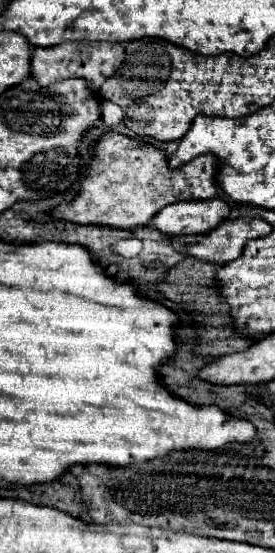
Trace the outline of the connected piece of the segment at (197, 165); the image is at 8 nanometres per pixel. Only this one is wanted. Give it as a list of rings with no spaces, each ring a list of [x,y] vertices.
[[[117,132],[103,134],[93,146],[93,160],[87,166],[87,174],[71,202],[63,202],[57,210],[51,210],[53,218],[77,224],[95,224],[109,228],[137,228],[147,226],[155,212],[163,206],[183,200],[211,200],[219,186],[215,184],[217,160],[211,154],[195,158],[181,168],[171,170],[167,156],[137,140],[131,140]]]

